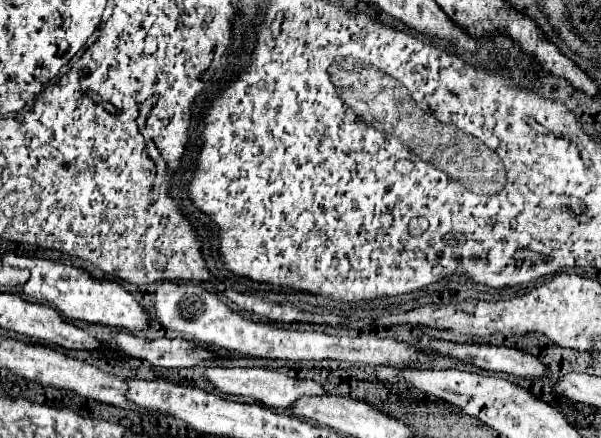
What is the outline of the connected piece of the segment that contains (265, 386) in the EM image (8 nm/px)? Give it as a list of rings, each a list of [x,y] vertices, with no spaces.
[[[210,367],[210,369],[206,369],[206,377],[222,393],[250,397],[256,403],[268,405],[272,409],[288,409],[288,407],[294,405],[294,401],[298,401],[298,397],[304,397],[304,395],[326,395],[326,389],[320,383],[288,377],[288,375],[284,375],[280,371],[274,371],[274,369],[270,371],[270,369],[224,369],[224,367]]]

